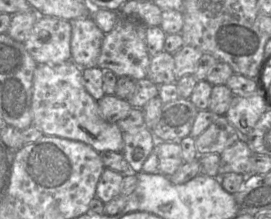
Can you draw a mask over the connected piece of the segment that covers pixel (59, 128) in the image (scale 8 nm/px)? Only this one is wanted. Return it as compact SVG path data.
M71 60L61 64L40 64L36 67L33 75L31 100L32 125L45 136L57 136L80 141L90 145L99 153L106 151L122 152L123 132L116 123L106 122L101 118L98 101L84 87L82 69Z

